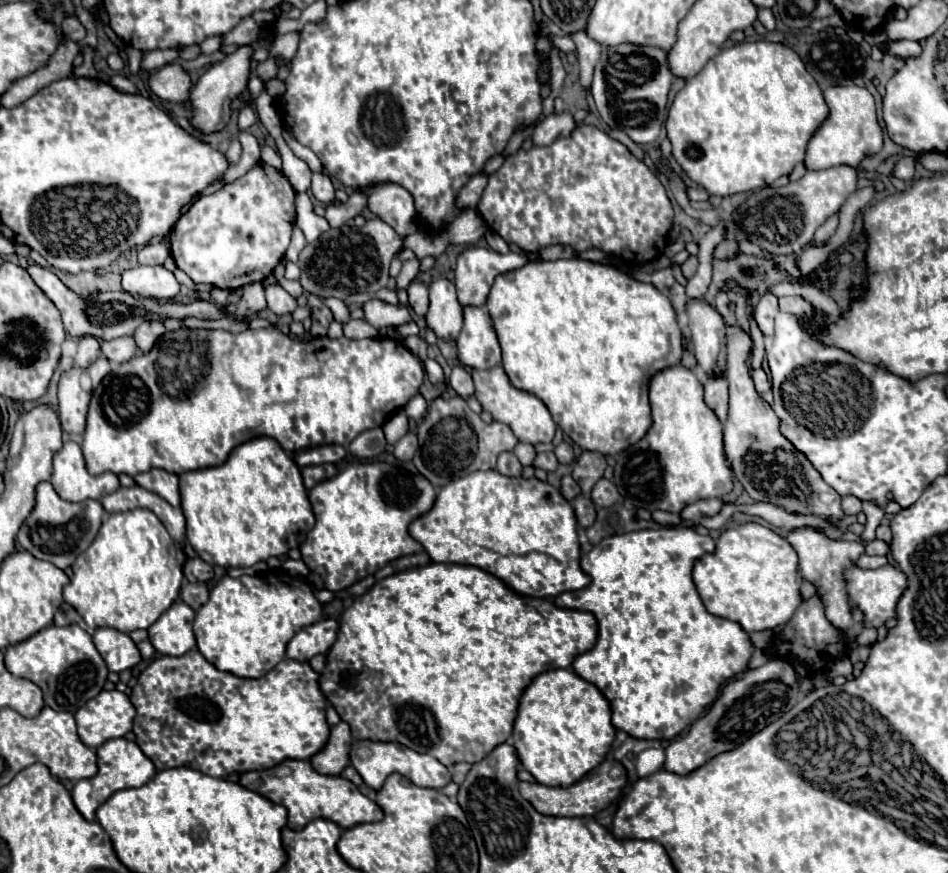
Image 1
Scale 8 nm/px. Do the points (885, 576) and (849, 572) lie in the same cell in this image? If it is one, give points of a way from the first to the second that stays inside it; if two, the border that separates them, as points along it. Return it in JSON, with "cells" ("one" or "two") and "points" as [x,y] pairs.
{"cells":"one","points":[[867,577]]}

